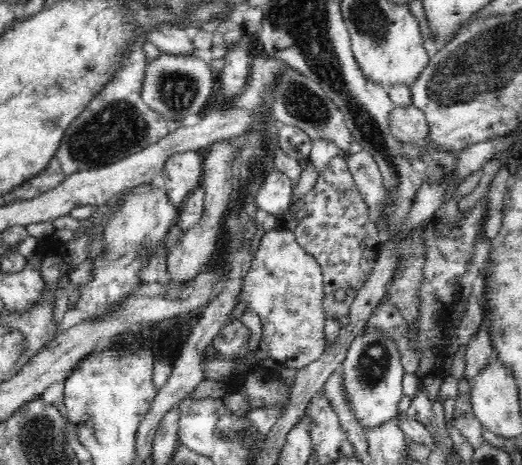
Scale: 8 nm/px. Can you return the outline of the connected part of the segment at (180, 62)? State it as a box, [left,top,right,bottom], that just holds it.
[143,52,215,124]

